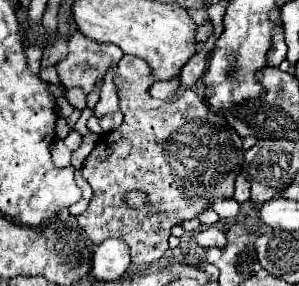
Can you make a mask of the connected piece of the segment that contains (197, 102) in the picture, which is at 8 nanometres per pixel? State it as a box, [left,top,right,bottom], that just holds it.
[78,54,244,264]

